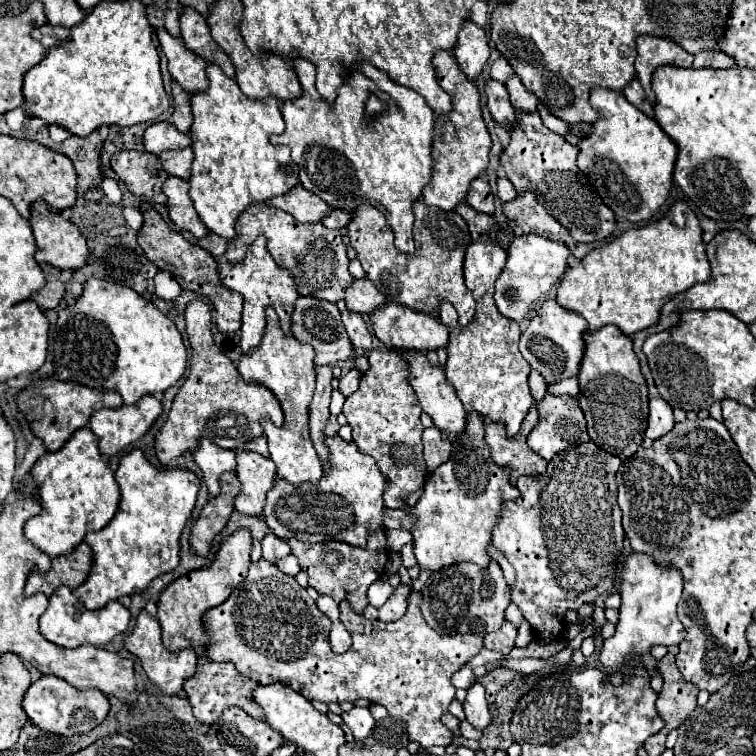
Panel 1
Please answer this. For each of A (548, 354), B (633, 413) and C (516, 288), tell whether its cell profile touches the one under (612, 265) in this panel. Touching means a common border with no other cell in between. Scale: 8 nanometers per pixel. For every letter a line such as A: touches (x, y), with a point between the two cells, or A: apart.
A: touches (574, 311)
B: touches (610, 324)
C: touches (561, 275)

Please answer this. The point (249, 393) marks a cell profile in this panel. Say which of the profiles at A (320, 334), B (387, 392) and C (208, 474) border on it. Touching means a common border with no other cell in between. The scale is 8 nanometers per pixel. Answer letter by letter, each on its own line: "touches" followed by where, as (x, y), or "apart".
A: apart
B: apart
C: touches (212, 441)

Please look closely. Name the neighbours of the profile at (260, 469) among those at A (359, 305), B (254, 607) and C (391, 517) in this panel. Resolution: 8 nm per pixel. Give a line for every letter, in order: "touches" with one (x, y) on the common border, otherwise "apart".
A: apart
B: apart
C: apart

